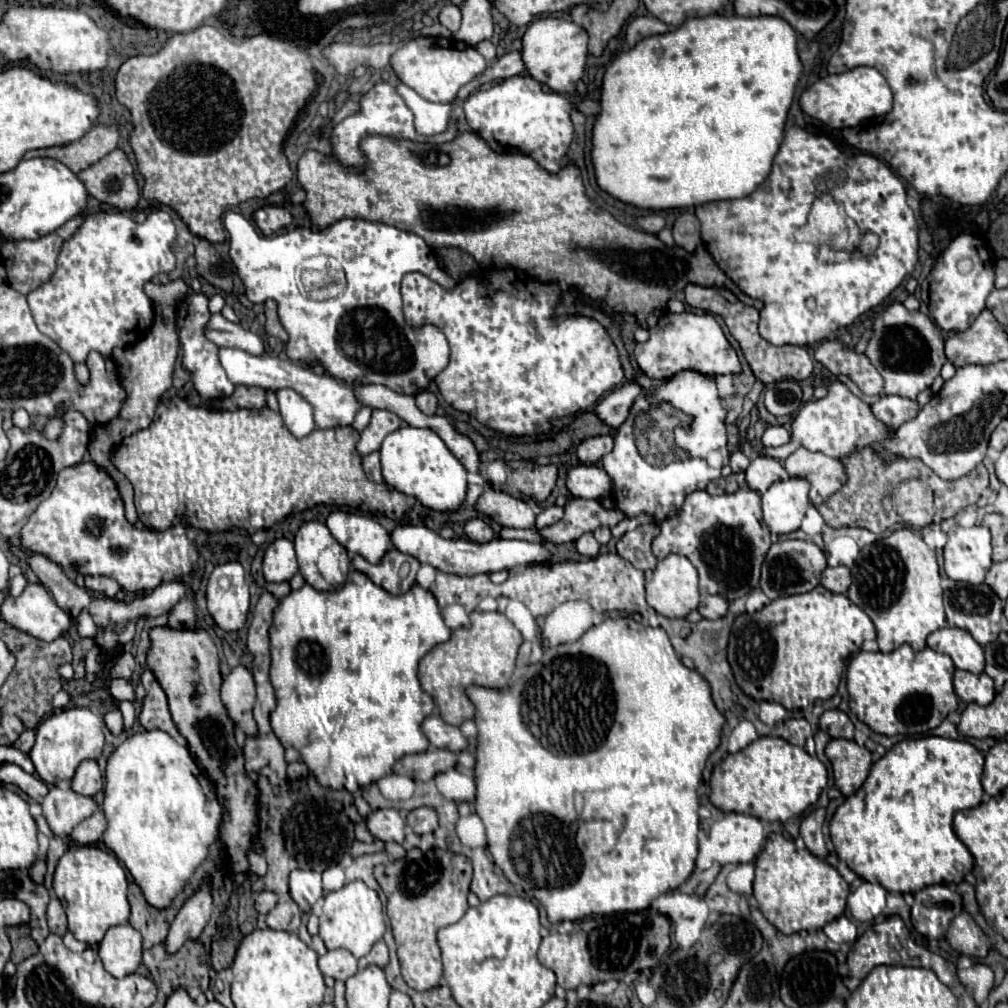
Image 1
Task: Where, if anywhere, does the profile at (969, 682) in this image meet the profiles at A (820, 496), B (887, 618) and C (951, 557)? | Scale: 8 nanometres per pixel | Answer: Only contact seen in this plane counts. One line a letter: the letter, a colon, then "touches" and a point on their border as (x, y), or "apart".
A: apart
B: apart
C: apart

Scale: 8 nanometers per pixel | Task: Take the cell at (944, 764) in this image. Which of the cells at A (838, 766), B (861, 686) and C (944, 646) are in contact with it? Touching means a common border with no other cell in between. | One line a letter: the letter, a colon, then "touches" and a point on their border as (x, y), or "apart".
A: touches (864, 781)
B: touches (917, 738)
C: apart

